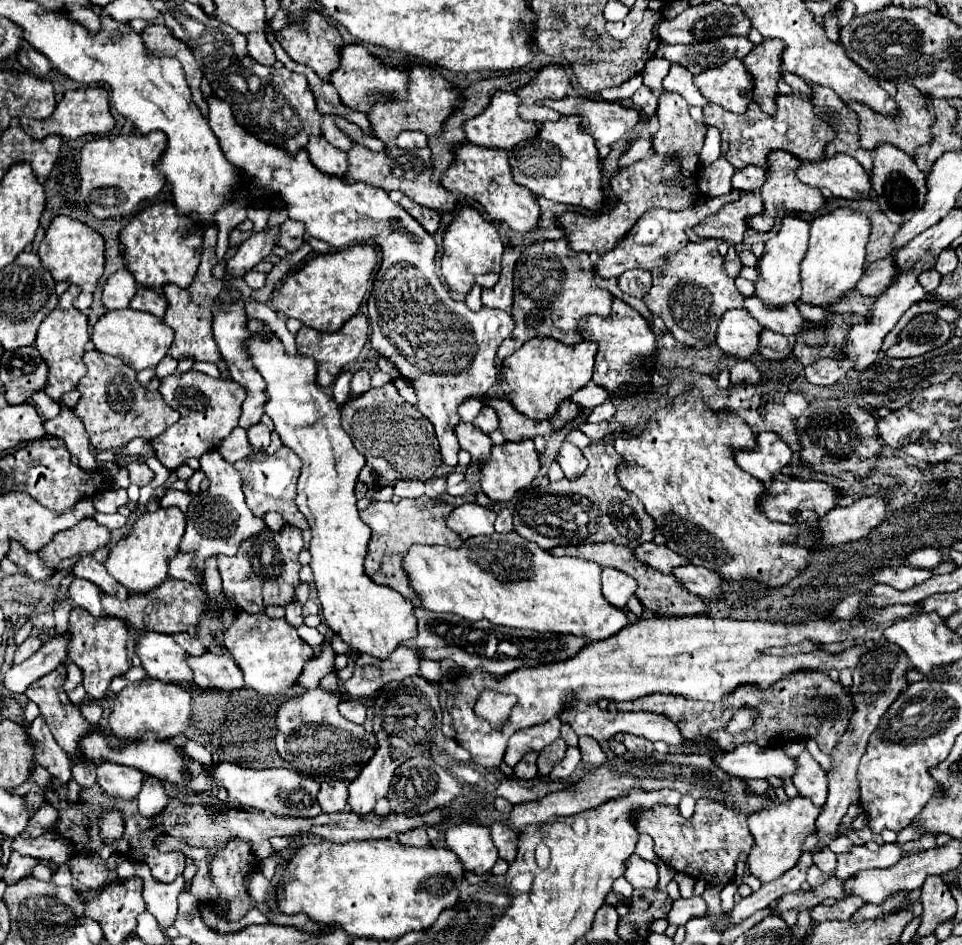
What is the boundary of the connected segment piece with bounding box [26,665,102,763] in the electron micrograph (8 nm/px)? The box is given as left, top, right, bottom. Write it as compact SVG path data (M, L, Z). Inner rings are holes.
M60 665L60 669L54 669L50 675L42 677L42 679L36 681L36 683L32 683L32 685L26 689L26 697L40 707L40 713L42 713L42 717L46 719L46 723L50 725L50 731L52 731L56 743L68 753L70 761L72 761L72 763L92 763L92 761L84 761L84 757L80 757L80 737L84 737L84 733L92 733L92 729L102 729L102 727L88 723L88 721L82 717L80 709L76 709L76 707L70 703L66 691L64 691L64 687L62 687L64 681L66 681L66 667Z

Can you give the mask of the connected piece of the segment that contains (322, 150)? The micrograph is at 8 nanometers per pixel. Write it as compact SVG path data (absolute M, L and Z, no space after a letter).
M310 137L306 151L310 153L310 161L322 173L330 177L346 177L348 173L348 155L328 143L324 137Z

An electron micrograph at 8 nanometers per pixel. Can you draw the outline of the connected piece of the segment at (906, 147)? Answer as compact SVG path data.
M898 83L898 93L896 93L896 103L900 107L900 117L898 119L890 119L890 117L882 117L878 113L874 113L870 107L860 105L860 103L848 103L850 109L854 109L860 115L860 145L866 151L874 151L878 145L890 143L898 149L902 149L908 155L916 155L916 149L922 145L930 145L932 143L932 125L936 121L936 115L932 111L928 111L928 99L914 87L908 83Z

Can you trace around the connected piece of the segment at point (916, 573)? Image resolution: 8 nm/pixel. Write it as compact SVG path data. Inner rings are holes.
M884 567L874 573L876 583L886 583L898 591L912 589L912 585L920 585L930 577L934 577L934 571L916 567Z

